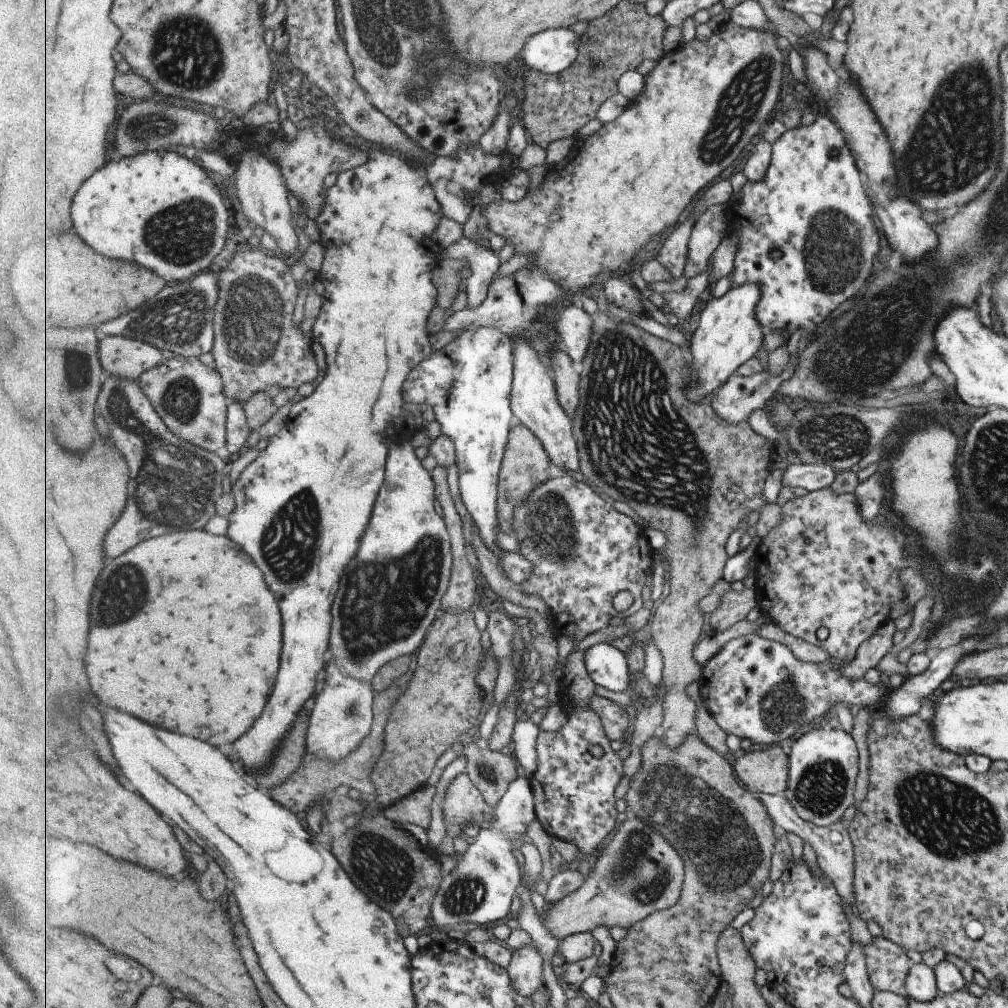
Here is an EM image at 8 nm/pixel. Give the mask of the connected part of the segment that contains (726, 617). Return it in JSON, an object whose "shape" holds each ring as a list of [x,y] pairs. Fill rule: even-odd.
{"shape":[[[755,588],[740,592],[731,589],[710,617],[710,626],[715,633],[722,633],[737,623],[747,623],[749,613],[758,605],[758,592]]]}

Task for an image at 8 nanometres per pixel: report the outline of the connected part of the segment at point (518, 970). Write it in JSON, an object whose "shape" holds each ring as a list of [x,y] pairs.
{"shape":[[[533,946],[515,949],[509,965],[511,980],[515,990],[525,998],[531,998],[537,990],[545,987],[543,982],[543,958]]]}

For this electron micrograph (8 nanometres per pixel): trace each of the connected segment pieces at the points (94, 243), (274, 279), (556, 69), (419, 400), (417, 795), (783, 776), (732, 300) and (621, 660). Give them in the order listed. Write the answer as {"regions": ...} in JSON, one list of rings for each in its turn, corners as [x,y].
{"regions":[[[[147,151],[123,157],[118,162],[113,160],[84,182],[75,195],[74,230],[103,256],[139,262],[169,282],[193,279],[199,272],[207,271],[227,244],[229,214],[219,185],[218,179],[201,164],[173,151]]],[[[238,247],[235,252],[234,258],[230,261],[229,265],[219,272],[219,286],[220,286],[220,295],[219,302],[217,302],[217,310],[214,310],[215,313],[215,340],[214,347],[212,350],[213,357],[215,358],[216,368],[222,374],[224,380],[224,389],[226,390],[227,398],[230,402],[241,402],[245,407],[247,402],[251,398],[255,398],[255,394],[261,394],[265,392],[271,386],[279,386],[282,388],[299,388],[305,382],[313,383],[313,380],[317,378],[317,362],[315,362],[315,356],[311,349],[313,341],[316,340],[316,337],[313,334],[302,334],[300,330],[300,323],[295,324],[293,322],[293,308],[297,304],[297,284],[293,280],[291,274],[291,265],[292,262],[289,258],[286,258],[284,255],[281,255],[280,258],[271,254],[270,251],[267,251],[263,248],[260,249],[244,249]]],[[[569,27],[547,30],[531,38],[523,48],[523,60],[529,68],[544,74],[561,74],[575,64],[583,38]]],[[[467,327],[451,344],[435,351],[411,372],[403,392],[409,403],[433,406],[441,433],[453,438],[463,501],[479,527],[481,538],[499,560],[509,552],[496,544],[498,529],[502,533],[497,483],[510,432],[516,423],[511,406],[514,362],[511,339],[499,327]]],[[[427,785],[410,794],[409,797],[383,809],[383,813],[396,824],[416,824],[426,831],[431,826],[433,796],[435,796],[435,786]]],[[[780,746],[761,748],[739,757],[734,770],[753,792],[784,796],[790,785],[790,753]]],[[[747,284],[741,288],[729,289],[725,296],[703,302],[690,324],[688,340],[690,359],[695,384],[685,388],[685,394],[691,402],[703,402],[725,386],[740,366],[759,354],[763,346],[762,322],[757,318],[757,309],[761,302],[761,284]]],[[[599,643],[586,650],[586,665],[591,678],[603,688],[613,692],[630,693],[629,664],[619,648]]]]}

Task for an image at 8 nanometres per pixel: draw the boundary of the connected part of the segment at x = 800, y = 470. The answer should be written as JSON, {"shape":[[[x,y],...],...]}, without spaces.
{"shape":[[[799,462],[789,463],[783,470],[780,485],[788,488],[801,486],[811,492],[825,488],[833,482],[836,472],[829,466],[819,464],[801,464]]]}

